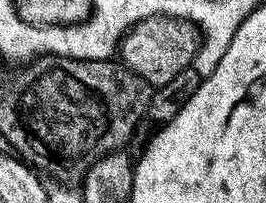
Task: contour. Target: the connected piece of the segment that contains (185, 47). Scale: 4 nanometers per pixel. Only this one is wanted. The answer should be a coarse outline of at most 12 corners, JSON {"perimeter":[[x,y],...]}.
{"perimeter":[[169,16],[139,21],[119,60],[154,89],[190,67],[202,34]]}

